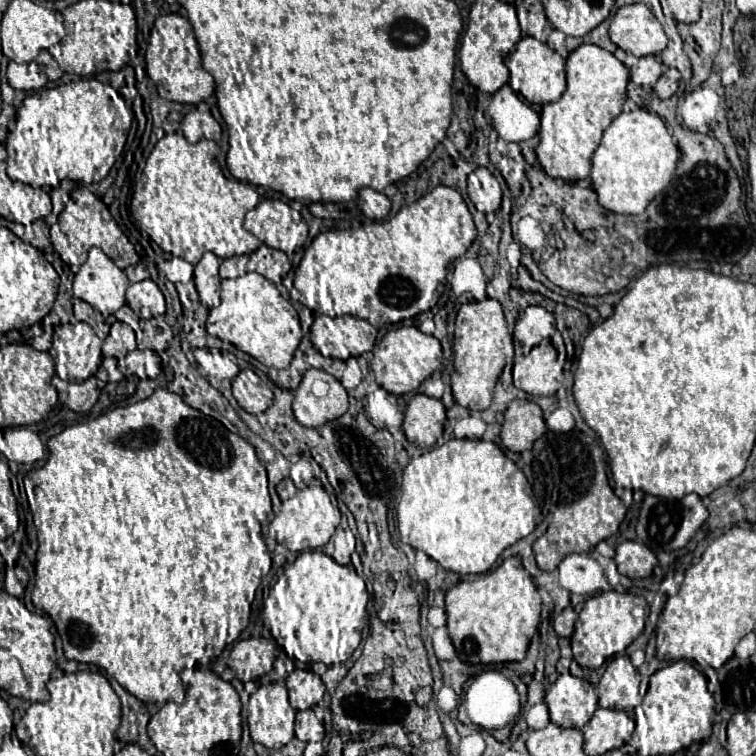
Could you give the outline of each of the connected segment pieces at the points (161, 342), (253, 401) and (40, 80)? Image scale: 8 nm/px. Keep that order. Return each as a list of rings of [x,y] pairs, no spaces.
[[[149,318],[143,322],[143,348],[165,352],[173,340],[173,332],[163,318]]]
[[[251,368],[241,370],[233,380],[233,396],[243,410],[249,414],[263,414],[273,404],[270,385],[263,381]]]
[[[9,62],[7,80],[9,80],[11,88],[15,88],[15,90],[35,92],[47,84],[47,74],[41,70],[41,66],[37,62],[27,62],[27,64]]]

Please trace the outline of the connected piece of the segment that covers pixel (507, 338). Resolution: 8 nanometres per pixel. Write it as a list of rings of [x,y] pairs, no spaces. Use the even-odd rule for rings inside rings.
[[[485,298],[481,302],[469,302],[459,308],[455,320],[453,352],[451,388],[455,402],[473,412],[489,408],[501,370],[507,358],[514,356],[513,337],[509,334],[501,304],[497,300]]]

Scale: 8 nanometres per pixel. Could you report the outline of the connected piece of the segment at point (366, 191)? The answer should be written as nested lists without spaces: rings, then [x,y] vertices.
[[[363,188],[359,192],[357,204],[363,215],[371,220],[383,220],[391,210],[391,200],[373,188]]]

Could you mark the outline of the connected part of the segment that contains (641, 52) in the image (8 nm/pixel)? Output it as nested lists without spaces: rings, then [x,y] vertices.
[[[645,4],[621,6],[609,26],[609,38],[625,52],[643,58],[665,50],[667,36]]]

